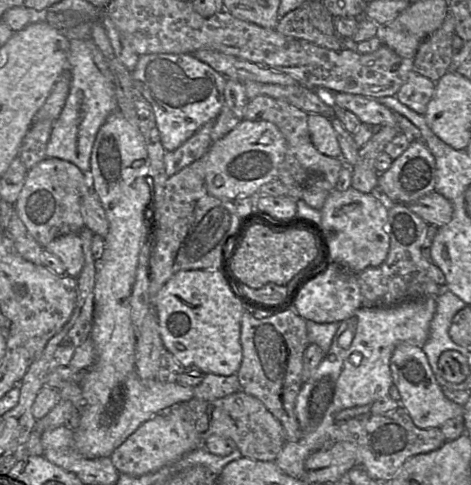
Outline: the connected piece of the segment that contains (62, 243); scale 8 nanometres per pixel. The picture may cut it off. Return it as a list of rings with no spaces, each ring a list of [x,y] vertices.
[[[78,233],[60,236],[47,244],[44,250],[62,261],[69,276],[78,278],[84,265],[82,241]]]

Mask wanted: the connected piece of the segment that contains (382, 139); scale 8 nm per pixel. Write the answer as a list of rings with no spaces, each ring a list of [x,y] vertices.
[[[382,126],[359,149],[357,162],[351,168],[351,187],[362,193],[376,192],[379,177],[379,173],[375,168],[376,159],[384,151],[385,146],[399,133],[395,126]]]

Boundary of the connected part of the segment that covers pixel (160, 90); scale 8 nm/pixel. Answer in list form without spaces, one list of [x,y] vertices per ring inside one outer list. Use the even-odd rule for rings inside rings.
[[[192,54],[141,55],[131,77],[153,108],[161,143],[166,151],[177,149],[201,126],[214,121],[225,102],[227,78]]]

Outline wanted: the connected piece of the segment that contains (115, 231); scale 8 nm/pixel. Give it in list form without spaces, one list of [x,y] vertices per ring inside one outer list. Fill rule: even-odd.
[[[119,109],[112,112],[100,127],[90,158],[90,187],[98,195],[109,222],[109,232],[104,238],[105,250],[96,265],[94,288],[94,317],[90,338],[95,348],[95,362],[88,368],[80,382],[82,413],[78,427],[73,430],[77,451],[87,458],[110,457],[141,424],[171,406],[194,398],[194,387],[178,383],[163,383],[157,378],[142,379],[135,368],[136,329],[131,320],[130,296],[136,279],[139,254],[146,236],[144,212],[150,205],[153,193],[149,159],[141,133],[132,126]]]

